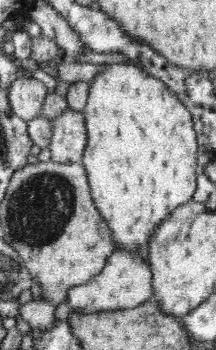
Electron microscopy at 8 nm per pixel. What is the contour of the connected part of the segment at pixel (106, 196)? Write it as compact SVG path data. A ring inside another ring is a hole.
M120 62L114 64L103 64L103 70L100 71L92 80L90 84L90 92L88 101L85 107L81 110L84 113L86 130L88 139L86 148L84 150L82 163L86 168L86 175L88 175L88 182L90 183L90 193L94 199L94 205L98 209L98 213L104 217L104 221L109 224L113 230L114 241L117 242L116 250L138 251L140 246L149 243L149 238L155 227L170 214L170 210L174 210L178 205L185 203L193 198L197 187L197 175L199 169L197 168L197 154L198 154L198 135L194 129L192 122L192 115L186 108L186 105L177 98L177 94L167 86L163 80L154 77L154 74L146 72L146 70L138 64L132 62Z

